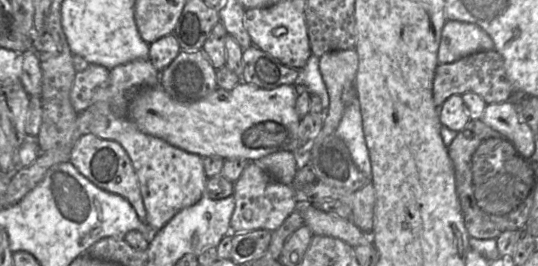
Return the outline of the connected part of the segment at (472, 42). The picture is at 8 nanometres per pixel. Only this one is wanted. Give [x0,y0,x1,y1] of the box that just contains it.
[438,20,494,64]

